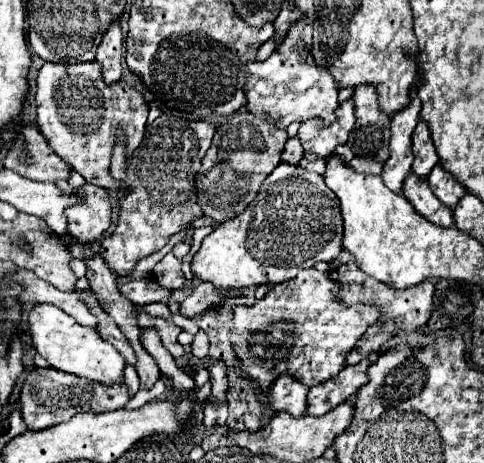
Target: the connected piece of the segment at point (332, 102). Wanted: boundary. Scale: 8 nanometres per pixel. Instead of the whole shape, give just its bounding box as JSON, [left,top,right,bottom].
[245,27,339,129]

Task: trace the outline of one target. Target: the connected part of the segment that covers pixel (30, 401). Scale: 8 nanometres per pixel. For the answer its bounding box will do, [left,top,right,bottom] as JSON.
[21,369,129,431]

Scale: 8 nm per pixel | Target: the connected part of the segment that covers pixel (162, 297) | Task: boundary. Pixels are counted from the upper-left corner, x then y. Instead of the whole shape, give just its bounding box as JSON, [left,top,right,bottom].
[121,279,173,307]

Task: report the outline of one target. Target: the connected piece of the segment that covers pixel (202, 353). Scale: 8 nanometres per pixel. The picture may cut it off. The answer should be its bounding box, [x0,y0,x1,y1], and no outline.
[191,331,209,359]

